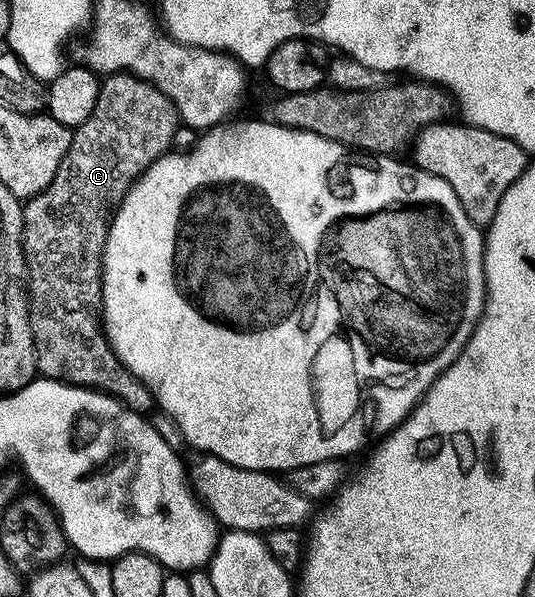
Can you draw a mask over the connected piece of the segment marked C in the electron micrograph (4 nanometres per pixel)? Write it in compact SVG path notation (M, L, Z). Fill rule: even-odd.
M112 73L103 76L100 82L98 105L93 108L91 117L71 132L70 146L52 179L52 183L48 183L48 187L44 191L40 191L36 196L29 198L22 207L22 250L26 253L26 276L30 298L30 326L32 327L32 339L34 340L34 358L36 359L36 370L45 380L62 381L65 385L79 385L85 389L97 389L99 393L106 393L110 397L115 397L120 404L128 407L133 413L146 415L149 414L149 409L153 410L155 408L152 391L140 379L136 379L136 375L132 375L132 371L128 371L128 367L124 367L124 363L115 355L110 340L106 338L102 316L102 256L108 239L112 211L122 204L126 193L134 186L134 182L142 176L146 168L157 157L162 157L165 153L171 152L173 133L180 126L180 118L178 109L172 103L172 99L168 99L168 95L164 95L164 91L157 89L151 81L145 81L142 77L135 77L133 73Z

